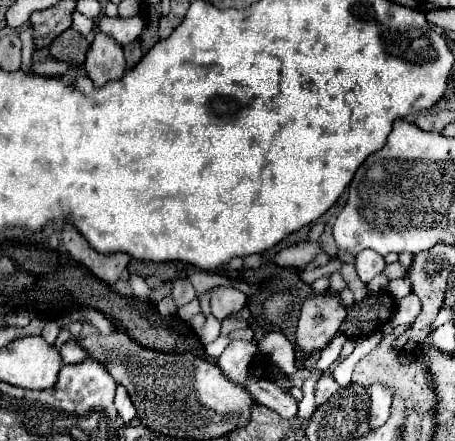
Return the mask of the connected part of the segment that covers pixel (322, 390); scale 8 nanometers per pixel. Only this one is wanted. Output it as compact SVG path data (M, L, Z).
M328 376L324 382L318 382L315 387L315 406L320 407L332 398L340 386L334 381L332 376Z

